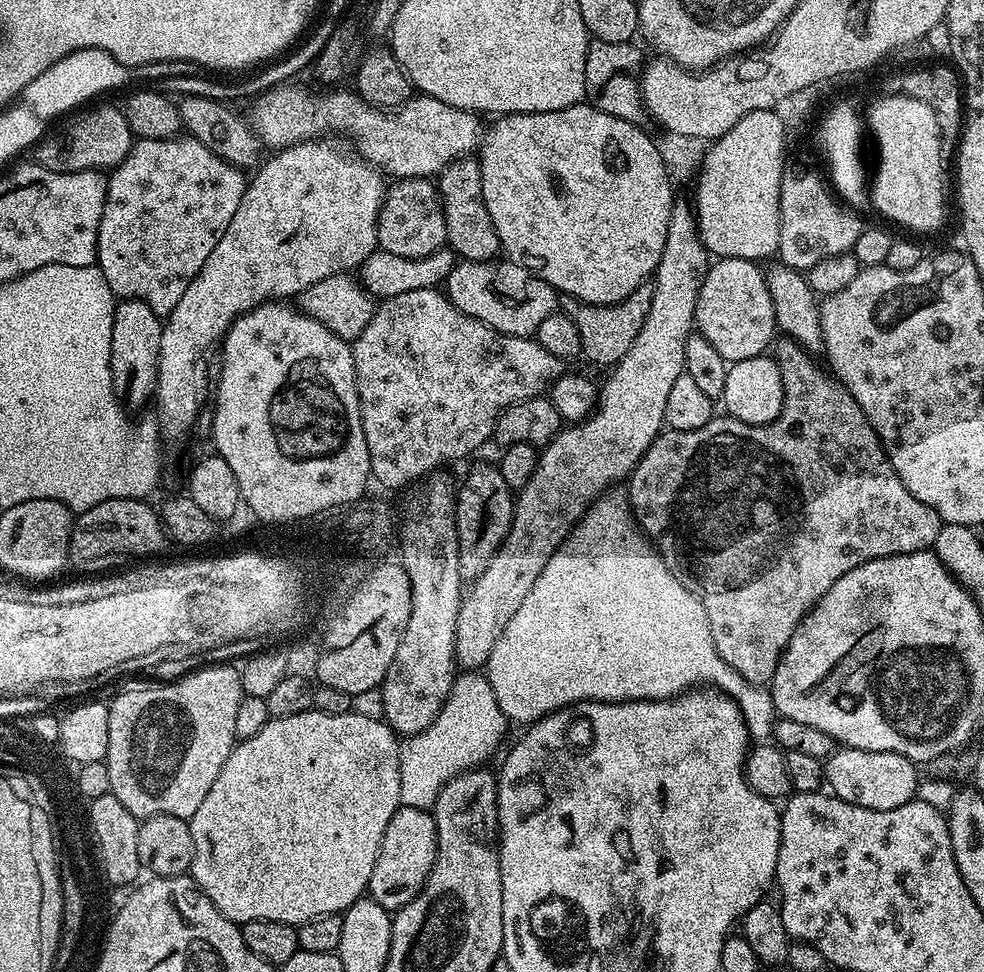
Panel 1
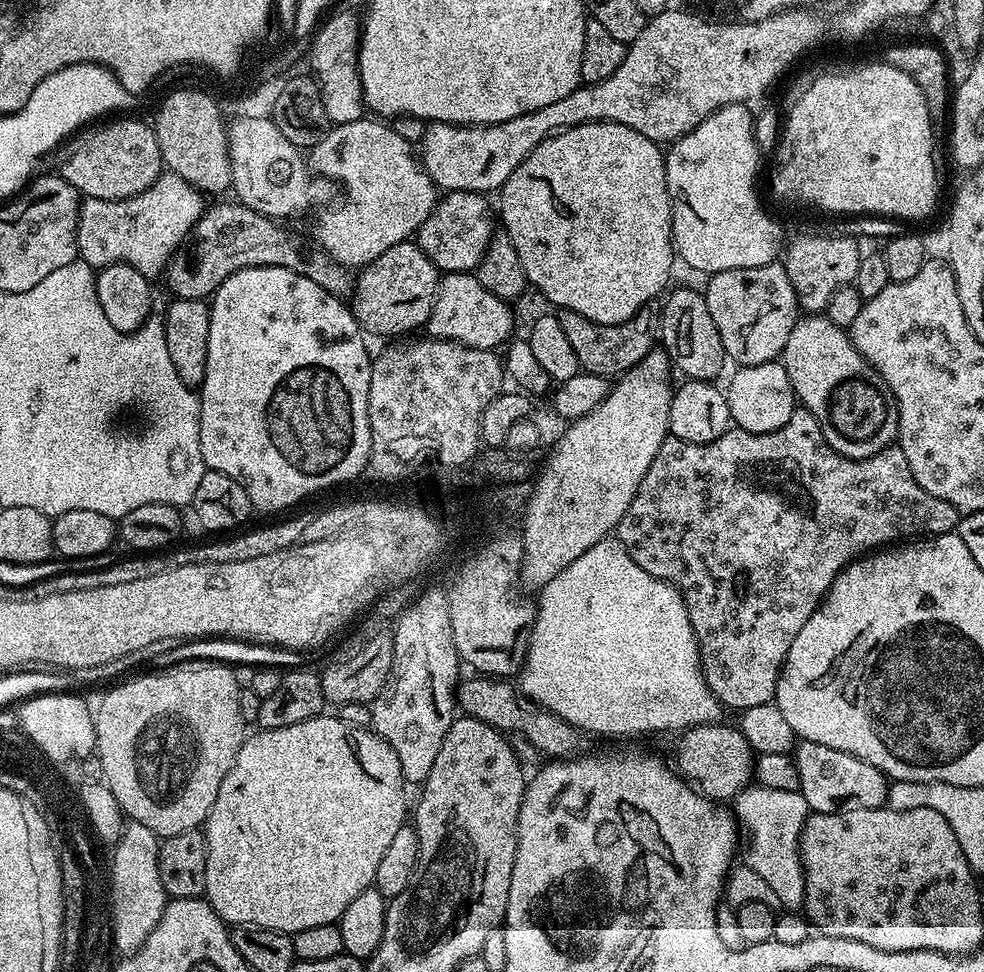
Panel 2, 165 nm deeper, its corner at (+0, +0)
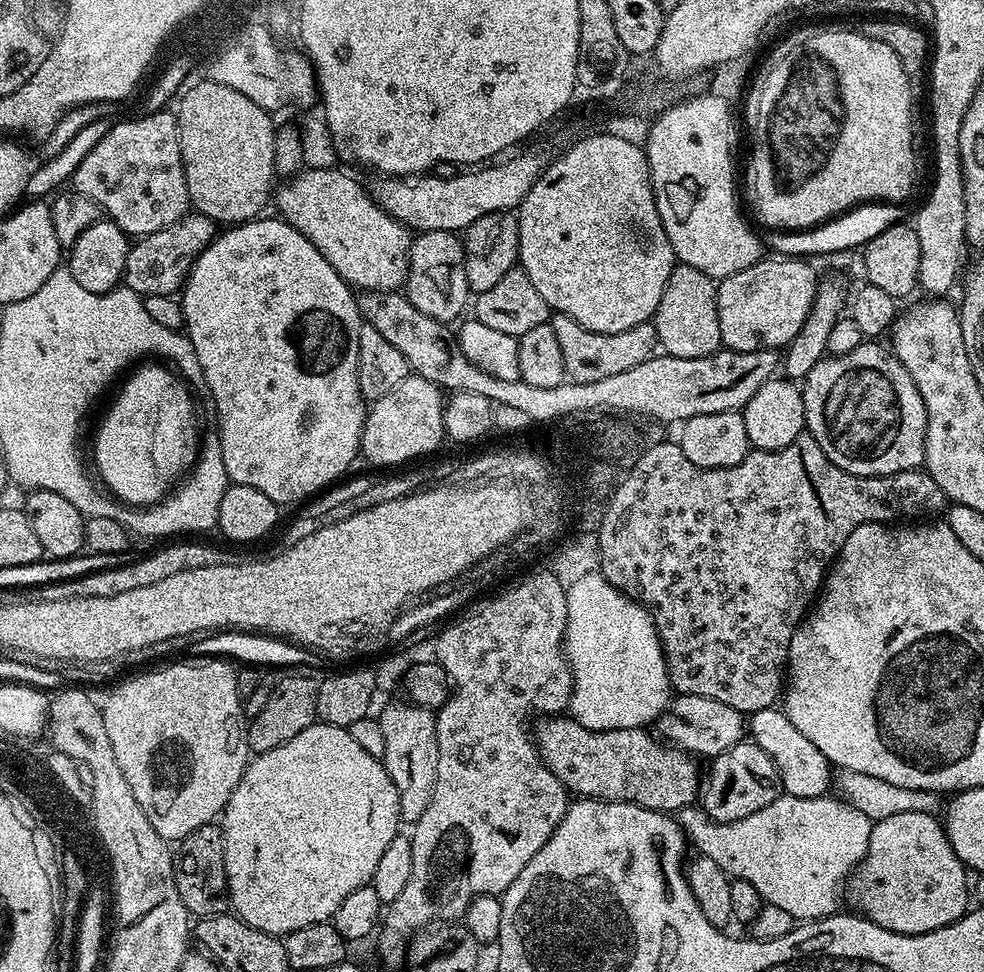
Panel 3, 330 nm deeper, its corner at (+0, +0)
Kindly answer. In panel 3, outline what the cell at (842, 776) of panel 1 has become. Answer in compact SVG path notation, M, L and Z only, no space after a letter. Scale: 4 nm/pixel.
M779 707L763 708L751 713L746 720L746 732L751 743L762 746L762 750L770 754L774 766L778 766L780 786L787 795L818 798L831 789L828 788L831 784L833 787L833 765L821 754L818 746L814 746L814 742L810 742L810 738L806 738L806 734L802 734L802 730L798 730L798 726L788 720L787 714Z

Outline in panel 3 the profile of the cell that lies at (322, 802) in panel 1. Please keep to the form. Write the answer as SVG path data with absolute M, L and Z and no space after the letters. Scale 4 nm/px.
M319 722L311 724L306 730L302 730L302 734L290 738L290 742L282 742L282 746L274 746L274 750L253 755L234 794L230 794L228 805L224 807L222 829L227 880L226 896L230 901L231 911L239 916L242 922L254 926L254 930L262 930L277 938L283 938L294 930L302 930L302 926L314 926L331 921L332 915L336 913L338 906L342 906L342 901L348 895L354 894L354 890L371 885L374 870L378 870L378 858L382 858L386 846L394 842L394 838L401 831L400 827L402 821L398 810L398 790L394 790L394 782L390 782L390 774L384 768L383 759L374 754L366 754L366 750L362 750L362 746L358 746L358 742L350 738L347 728Z

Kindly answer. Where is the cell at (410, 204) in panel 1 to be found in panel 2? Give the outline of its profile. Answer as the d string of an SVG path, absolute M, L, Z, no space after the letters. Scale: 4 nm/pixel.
M472 191L445 193L415 235L415 241L441 273L475 271L496 232L494 212L485 195Z

